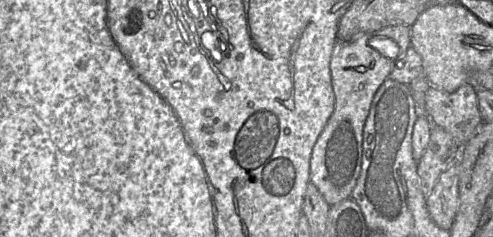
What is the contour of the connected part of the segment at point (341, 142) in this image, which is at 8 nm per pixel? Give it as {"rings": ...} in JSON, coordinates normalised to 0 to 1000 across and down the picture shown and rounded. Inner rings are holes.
{"rings":[[[799,105],[724,143],[706,173],[684,169],[675,198],[669,325],[677,468],[645,578],[629,667],[629,768],[669,869],[712,835],[732,726],[736,536],[753,430],[801,262],[815,245],[832,190],[832,114]]]}

